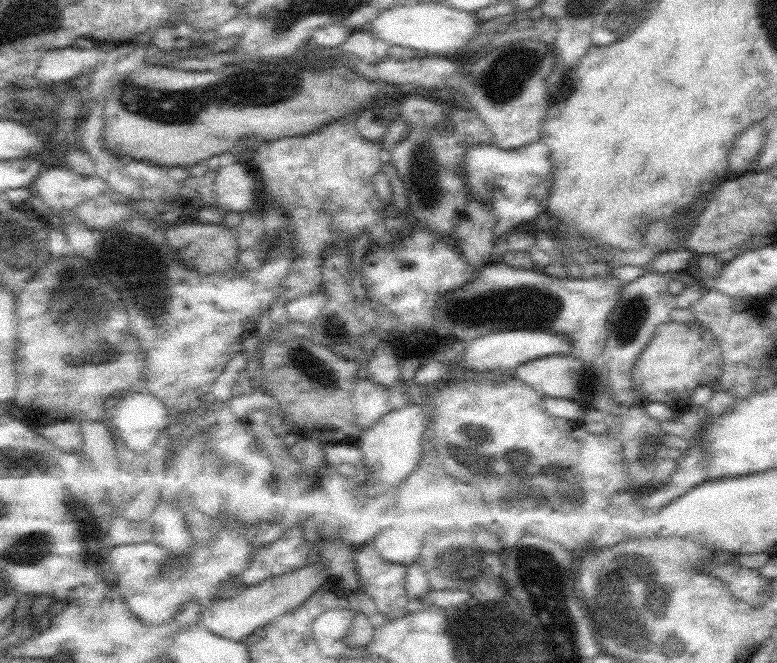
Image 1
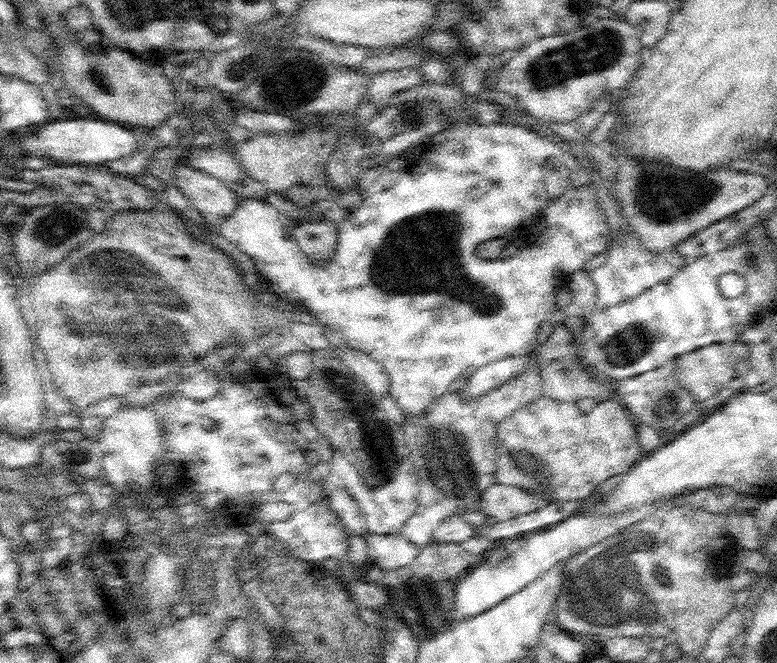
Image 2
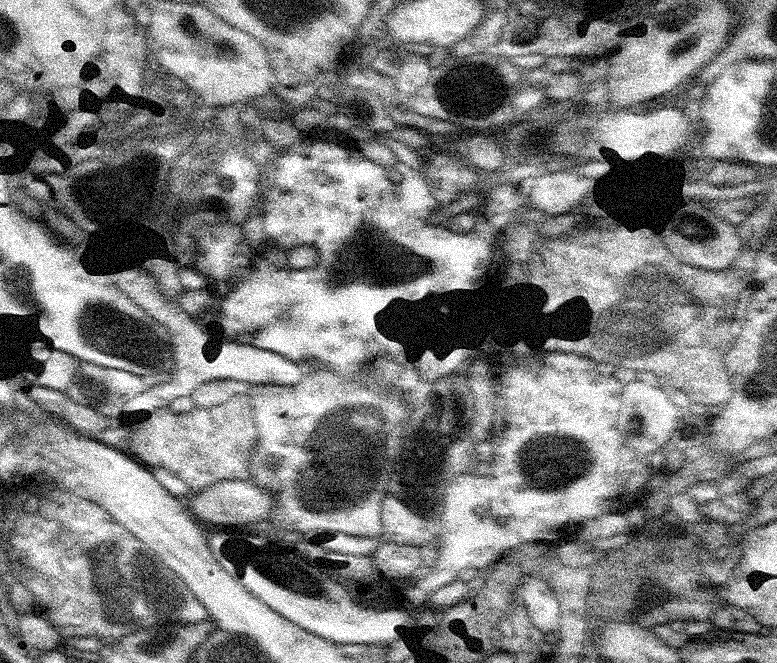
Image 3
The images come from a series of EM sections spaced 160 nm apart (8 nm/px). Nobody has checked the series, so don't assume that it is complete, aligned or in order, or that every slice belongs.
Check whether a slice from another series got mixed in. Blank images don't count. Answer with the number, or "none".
none

